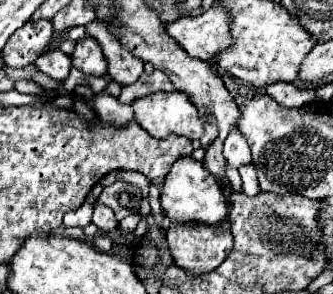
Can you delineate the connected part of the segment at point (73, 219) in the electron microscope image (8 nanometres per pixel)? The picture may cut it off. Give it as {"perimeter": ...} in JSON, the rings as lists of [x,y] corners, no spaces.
{"perimeter":[[[85,201],[77,210],[67,212],[63,217],[66,227],[85,227],[91,223],[94,202]]]}

